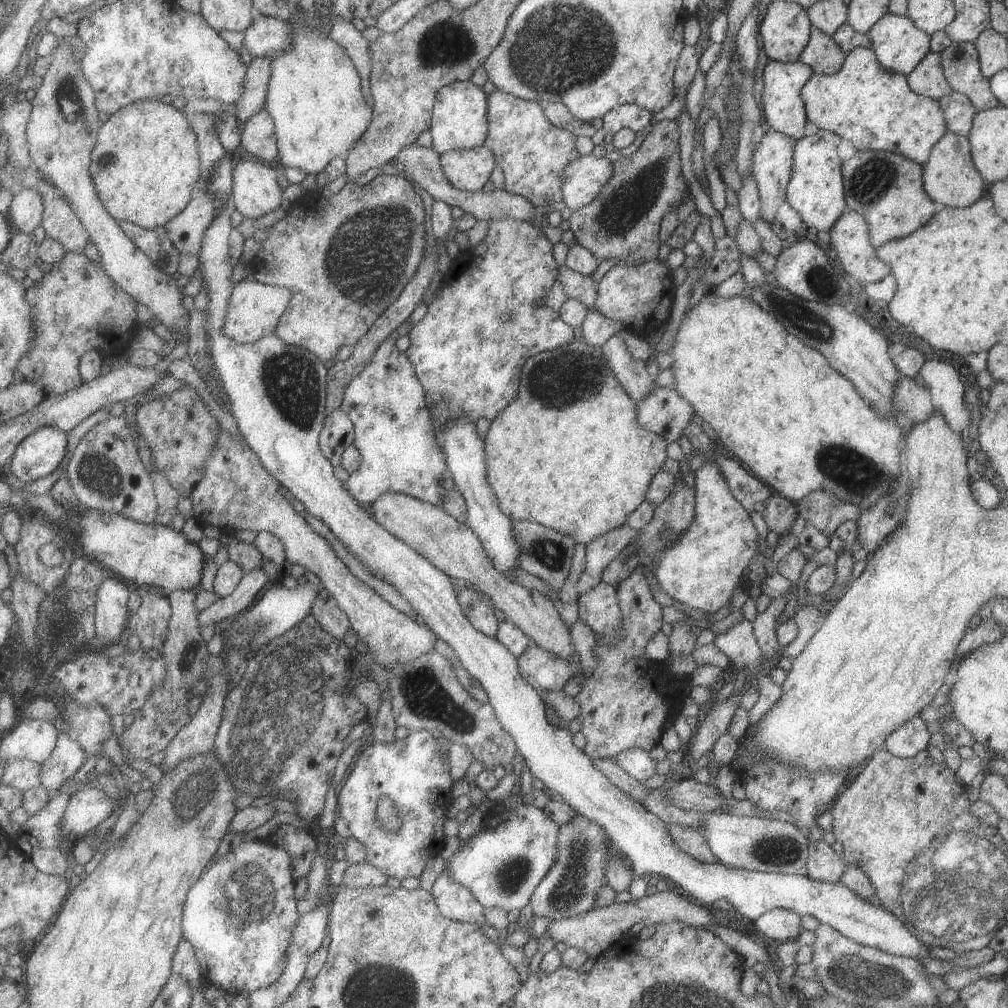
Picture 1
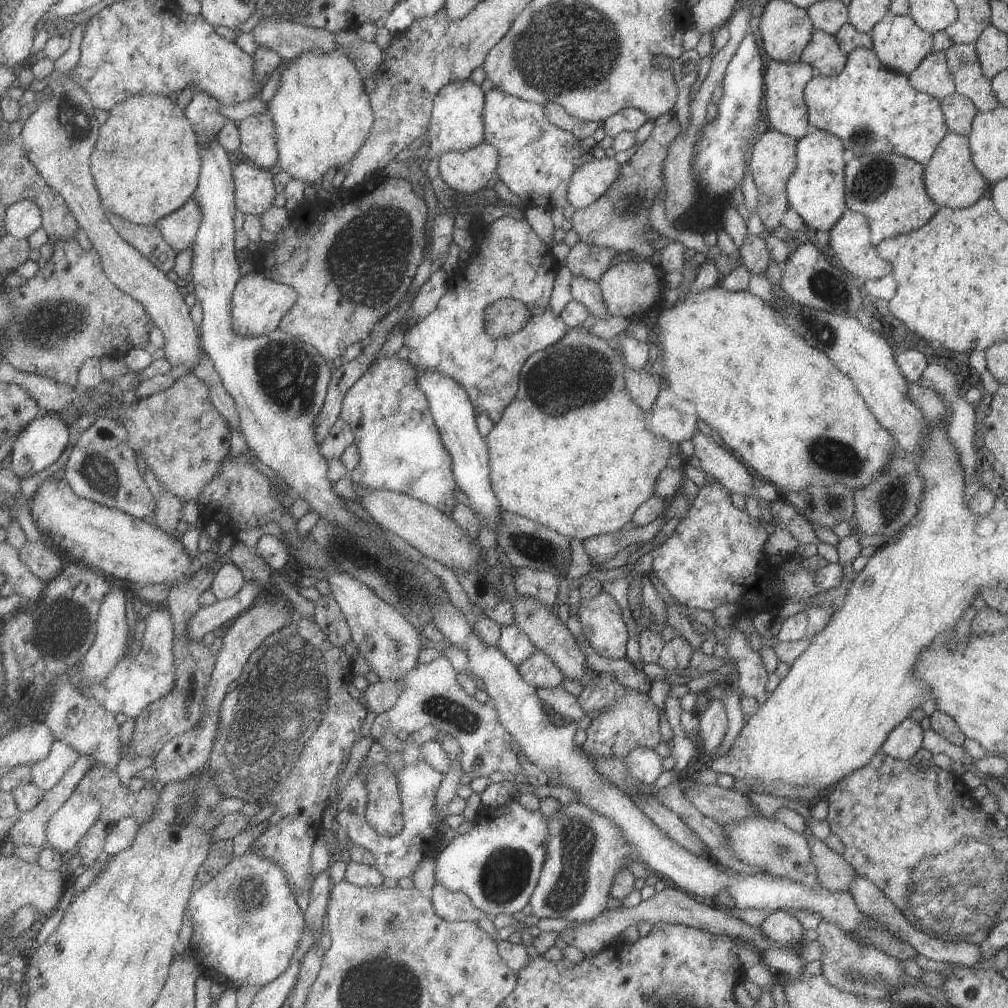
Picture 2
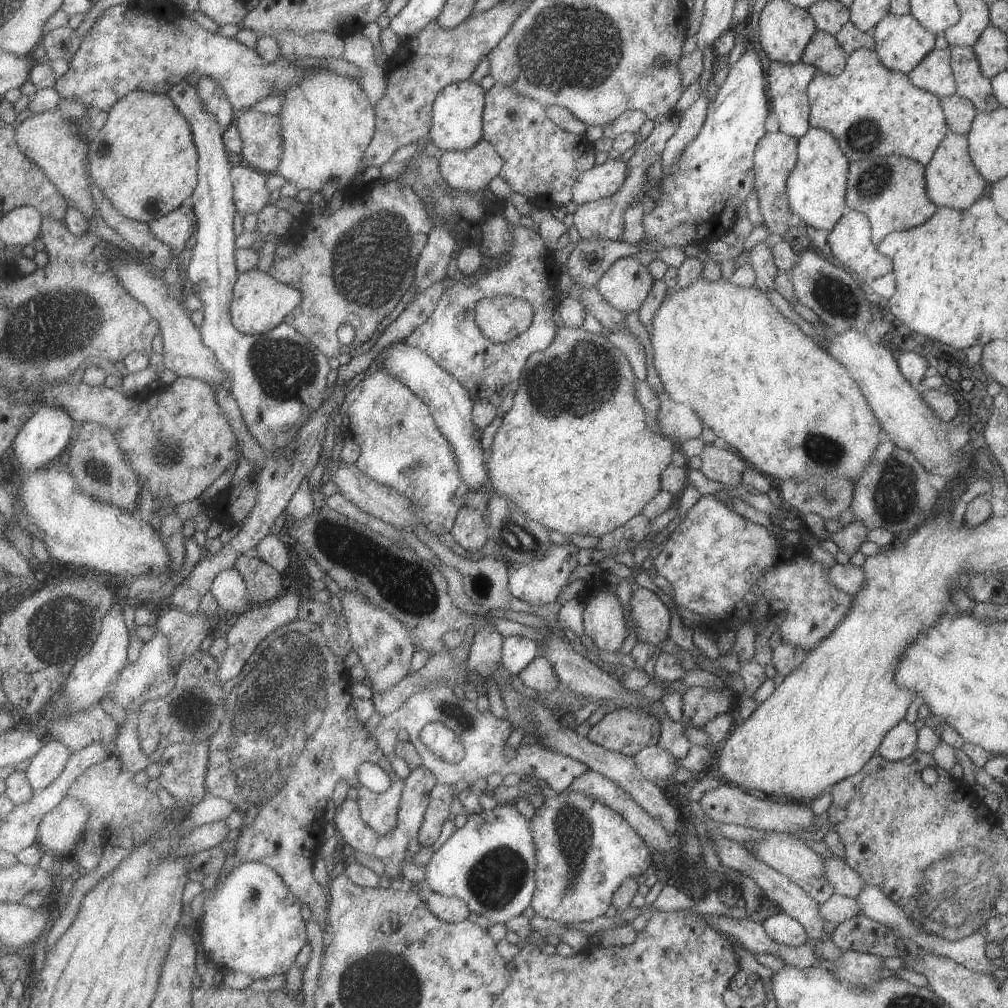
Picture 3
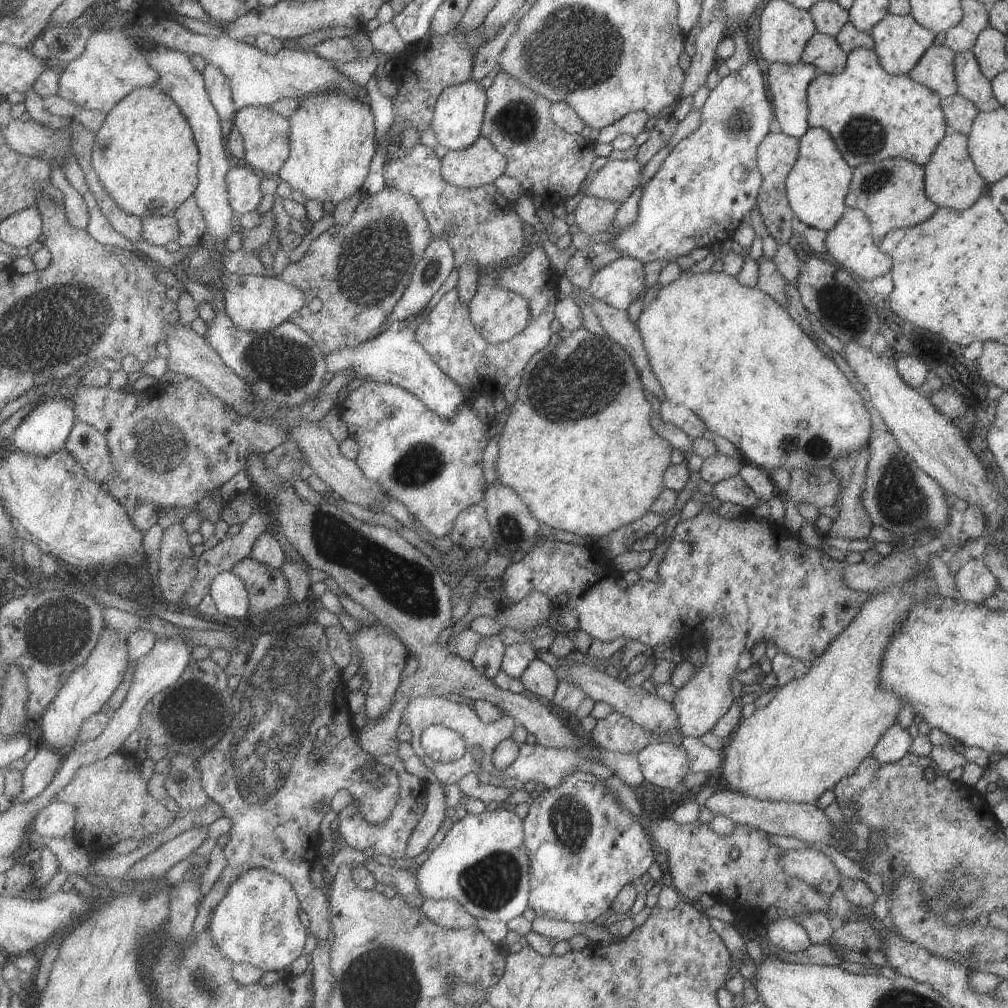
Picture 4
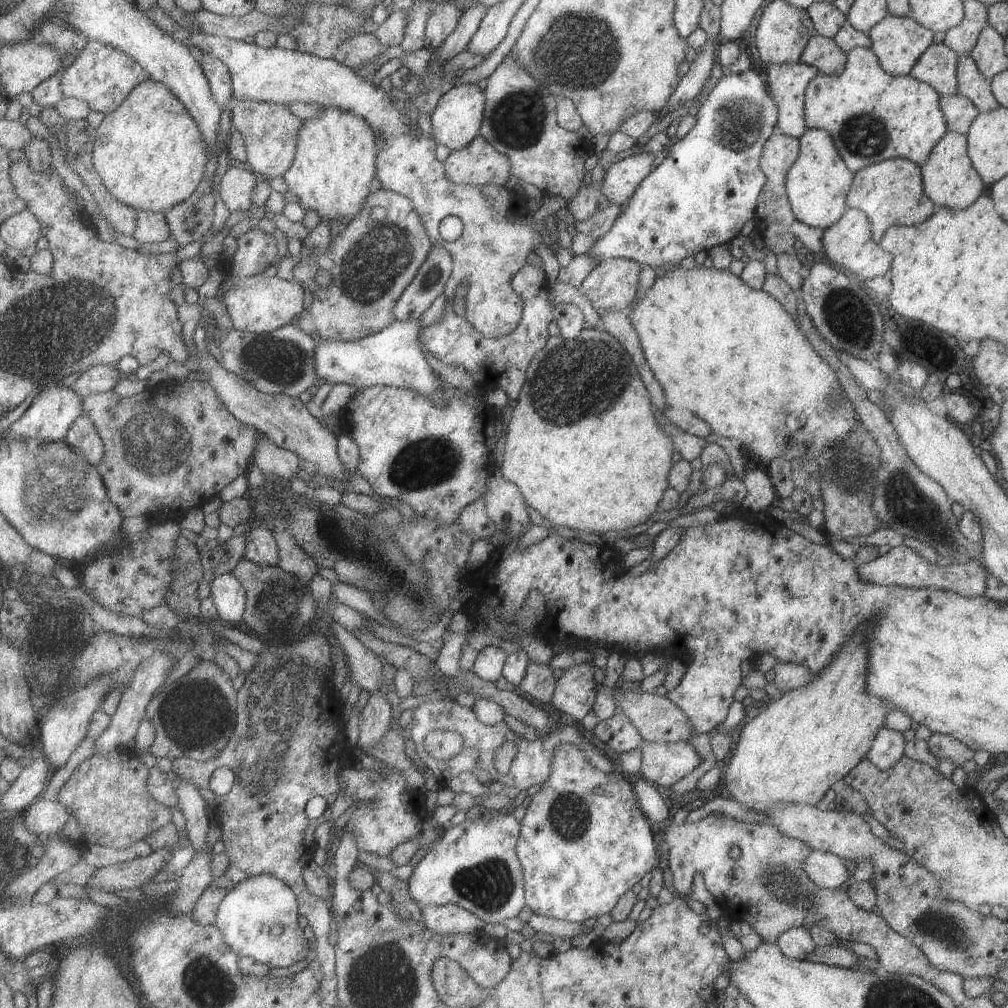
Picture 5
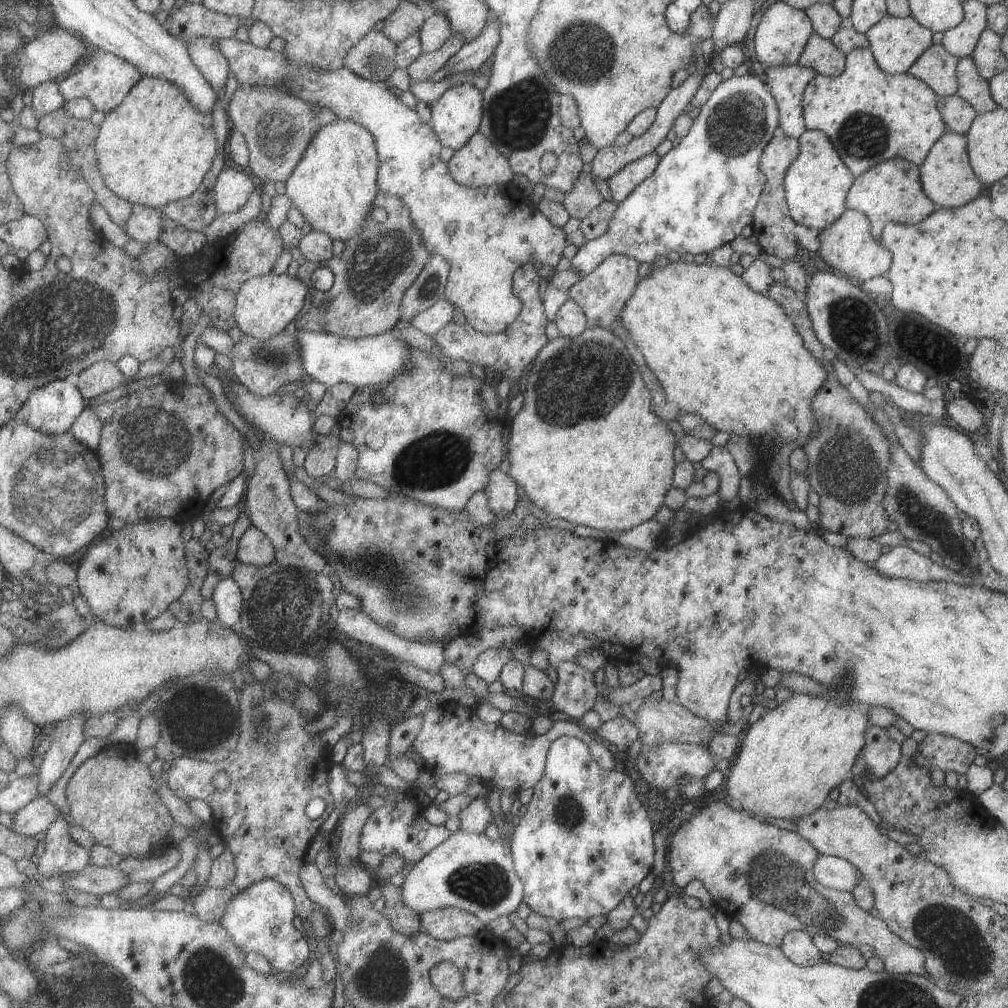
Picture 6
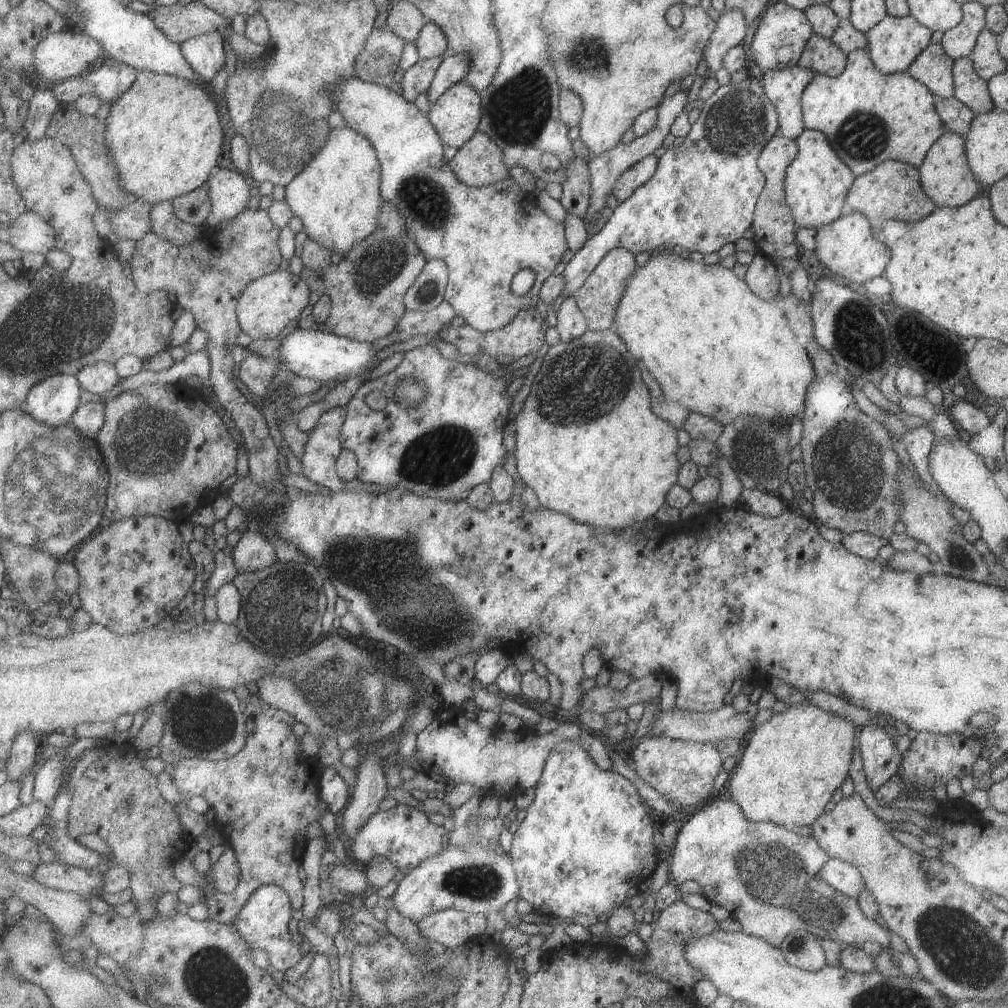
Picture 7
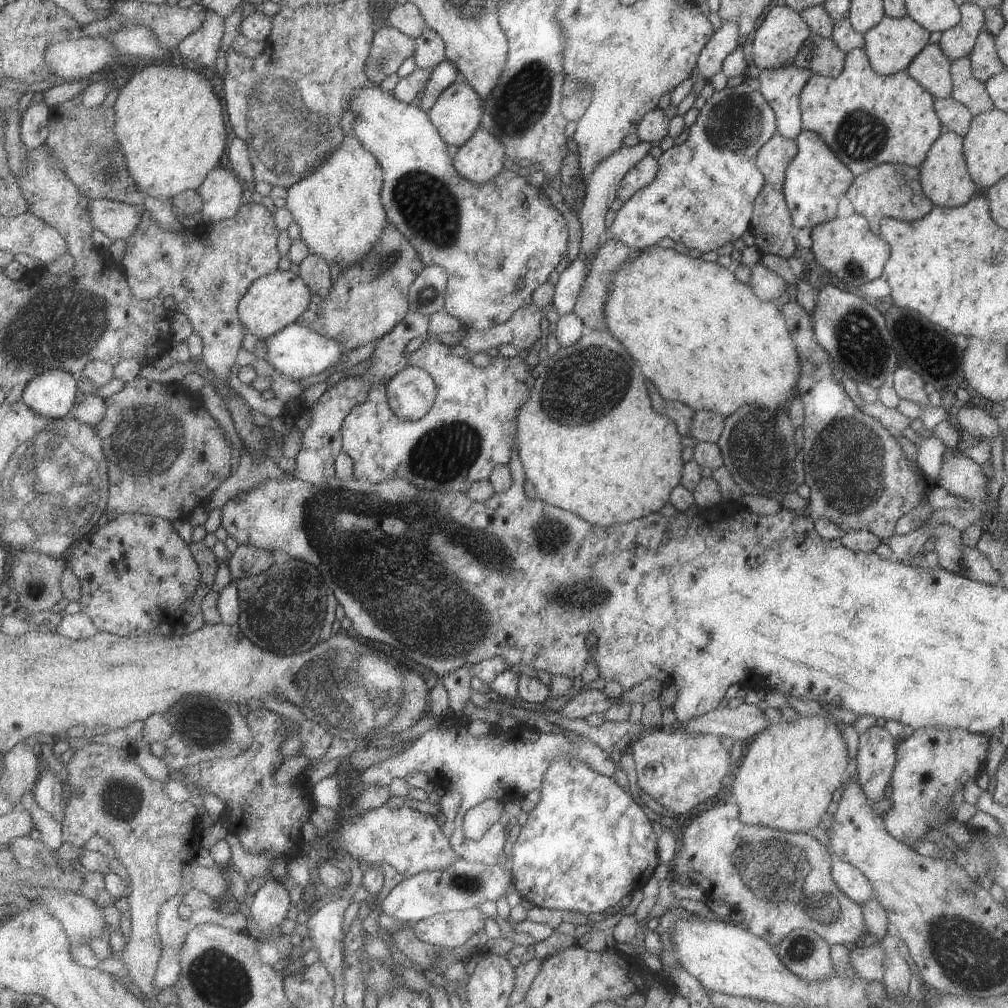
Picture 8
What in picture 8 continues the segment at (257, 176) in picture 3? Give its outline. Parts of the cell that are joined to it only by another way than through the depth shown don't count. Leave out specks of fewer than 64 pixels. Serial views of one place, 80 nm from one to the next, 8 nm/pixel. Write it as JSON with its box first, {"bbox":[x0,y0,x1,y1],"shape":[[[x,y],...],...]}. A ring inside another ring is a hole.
{"bbox":[196,165,246,223],"shape":[[[220,165],[211,170],[206,181],[196,189],[203,199],[201,213],[205,223],[235,218],[243,204],[243,190],[246,188],[233,170]]]}

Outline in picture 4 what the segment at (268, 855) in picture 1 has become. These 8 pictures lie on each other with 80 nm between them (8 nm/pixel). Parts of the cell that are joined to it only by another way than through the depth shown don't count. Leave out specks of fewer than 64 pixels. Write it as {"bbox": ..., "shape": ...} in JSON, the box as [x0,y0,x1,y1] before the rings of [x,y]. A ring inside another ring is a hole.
{"bbox":[210,869,310,972],"shape":[[[251,869],[232,884],[216,908],[210,929],[228,959],[259,967],[263,972],[283,970],[291,966],[306,949],[310,931],[301,922],[301,911],[300,898],[288,878],[267,869]]]}

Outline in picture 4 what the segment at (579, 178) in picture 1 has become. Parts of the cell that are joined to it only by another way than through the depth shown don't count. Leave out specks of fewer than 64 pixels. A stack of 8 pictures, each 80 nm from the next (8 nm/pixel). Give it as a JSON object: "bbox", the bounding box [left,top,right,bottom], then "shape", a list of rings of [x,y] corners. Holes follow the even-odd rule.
{"bbox":[580,158,645,205],"shape":[[[635,158],[608,159],[598,172],[588,176],[589,186],[583,191],[581,188],[580,193],[595,199],[607,199],[620,205],[639,184],[645,166]]]}

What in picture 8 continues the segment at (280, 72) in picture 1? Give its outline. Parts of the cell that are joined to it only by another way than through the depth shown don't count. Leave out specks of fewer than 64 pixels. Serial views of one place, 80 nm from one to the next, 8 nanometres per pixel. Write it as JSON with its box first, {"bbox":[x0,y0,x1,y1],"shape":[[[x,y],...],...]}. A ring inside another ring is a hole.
{"bbox":[286,134,389,270],"shape":[[[346,134],[343,144],[325,161],[319,169],[304,181],[298,182],[288,190],[286,208],[293,220],[301,225],[302,238],[309,254],[323,257],[329,264],[338,264],[340,270],[351,269],[361,263],[380,242],[384,230],[389,225],[388,214],[382,199],[384,188],[384,168],[355,134]]]}

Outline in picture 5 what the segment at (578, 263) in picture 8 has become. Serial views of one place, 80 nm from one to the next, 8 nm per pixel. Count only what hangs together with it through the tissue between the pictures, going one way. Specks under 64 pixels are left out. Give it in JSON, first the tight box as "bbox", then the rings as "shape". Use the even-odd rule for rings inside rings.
{"bbox":[586,67,778,269],"shape":[[[751,67],[721,77],[700,104],[691,130],[671,145],[665,158],[637,185],[629,200],[620,206],[609,231],[594,242],[586,256],[601,262],[615,257],[626,258],[655,269],[676,266],[682,258],[696,252],[729,244],[747,220],[754,220],[757,197],[766,181],[758,160],[777,119],[778,106],[756,70]]]}

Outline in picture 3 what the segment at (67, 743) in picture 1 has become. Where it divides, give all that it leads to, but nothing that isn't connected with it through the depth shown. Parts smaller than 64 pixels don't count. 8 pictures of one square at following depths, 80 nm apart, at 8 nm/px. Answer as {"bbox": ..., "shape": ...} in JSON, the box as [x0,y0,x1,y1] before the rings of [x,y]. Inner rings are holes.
{"bbox":[27,740,73,792],"shape":[[[53,740],[45,743],[27,768],[27,776],[36,792],[45,790],[65,770],[73,752],[65,743]]]}

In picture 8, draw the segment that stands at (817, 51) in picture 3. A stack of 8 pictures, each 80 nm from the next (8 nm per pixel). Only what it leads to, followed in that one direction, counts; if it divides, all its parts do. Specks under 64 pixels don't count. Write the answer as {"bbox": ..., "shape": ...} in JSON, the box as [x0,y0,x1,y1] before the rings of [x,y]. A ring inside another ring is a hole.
{"bbox":[793,34,844,77],"shape":[[[810,34],[797,50],[793,65],[824,77],[836,77],[843,70],[844,55],[830,38]]]}

